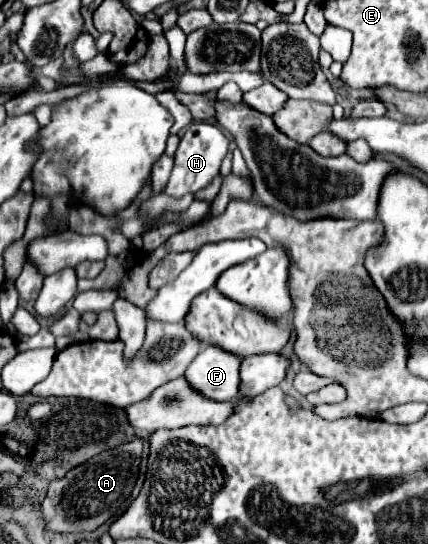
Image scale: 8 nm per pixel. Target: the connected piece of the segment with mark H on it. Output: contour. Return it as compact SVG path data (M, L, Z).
M193 121L187 127L187 131L181 137L181 143L175 151L175 167L171 171L171 177L169 177L163 193L179 199L185 193L197 193L199 189L207 187L213 181L213 177L219 173L219 167L221 167L221 161L223 161L227 149L229 149L229 141L217 125L207 123L207 121Z

